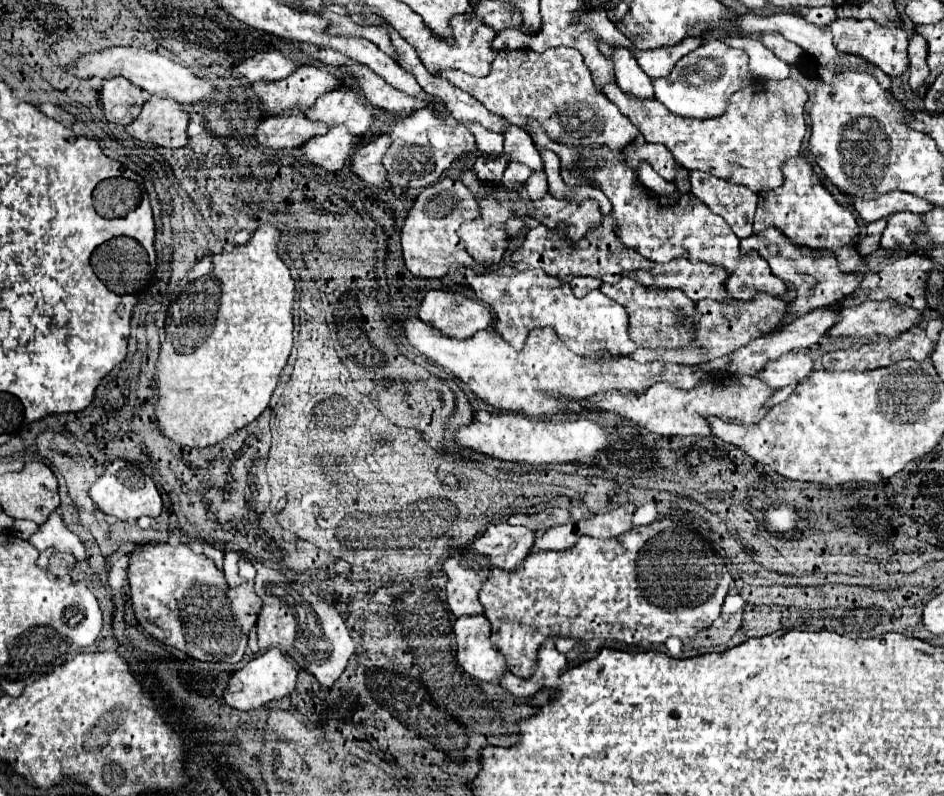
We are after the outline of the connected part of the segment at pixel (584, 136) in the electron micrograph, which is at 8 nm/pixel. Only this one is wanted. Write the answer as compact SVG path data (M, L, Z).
M552 47L544 53L530 49L500 51L486 77L472 77L456 69L442 73L442 77L470 93L492 113L500 113L516 125L528 117L538 119L550 139L570 147L608 145L610 149L624 149L638 135L638 129L628 117L624 117L604 93L596 91L588 65L580 51L572 47Z

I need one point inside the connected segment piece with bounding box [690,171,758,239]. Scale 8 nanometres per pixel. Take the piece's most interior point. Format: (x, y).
(737, 205)

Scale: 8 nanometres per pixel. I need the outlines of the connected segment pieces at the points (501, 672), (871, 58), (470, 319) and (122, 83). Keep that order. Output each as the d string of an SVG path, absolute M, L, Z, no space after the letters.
M484 614L458 617L454 635L458 645L456 657L466 673L490 683L510 673L506 661L492 647L491 627Z
M836 19L830 25L826 25L826 31L830 31L834 35L836 49L840 49L842 53L852 53L852 55L866 59L868 63L880 67L886 75L900 75L908 65L906 31L902 31L898 27L882 27L874 19L862 19L862 21L858 21L858 19Z
M428 291L418 317L456 339L472 337L476 331L494 325L494 317L486 305L452 291Z
M124 77L106 79L102 85L102 105L108 121L128 125L144 105L144 91Z

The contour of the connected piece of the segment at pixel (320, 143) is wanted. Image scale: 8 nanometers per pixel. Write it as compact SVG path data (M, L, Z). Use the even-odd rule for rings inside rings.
M336 125L326 135L318 135L306 141L302 149L310 163L320 165L326 171L340 171L356 149L358 141L360 137L350 135L346 125Z

